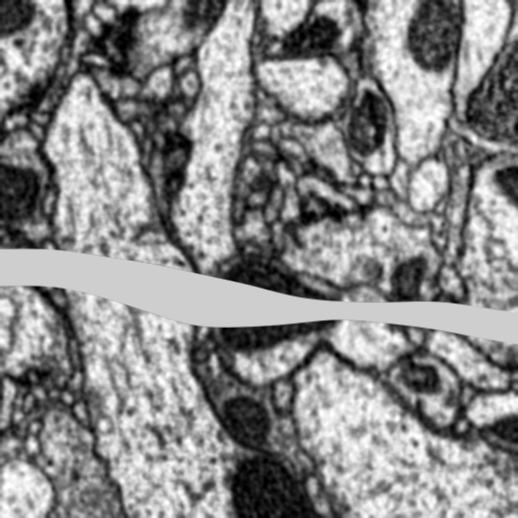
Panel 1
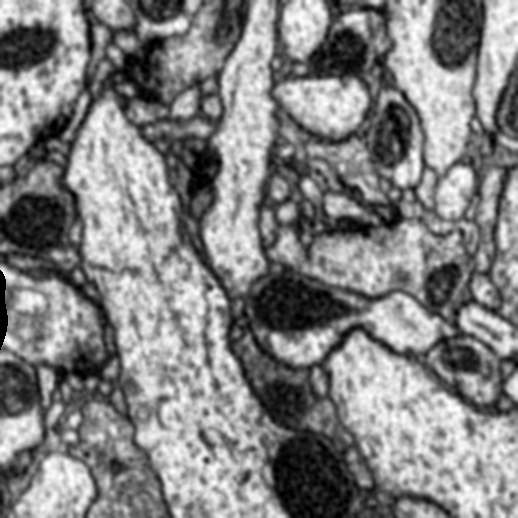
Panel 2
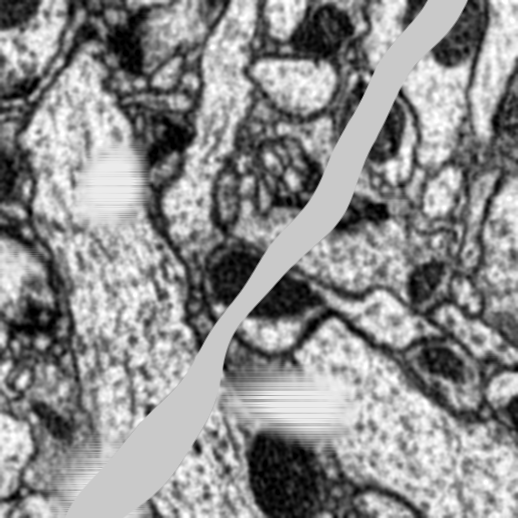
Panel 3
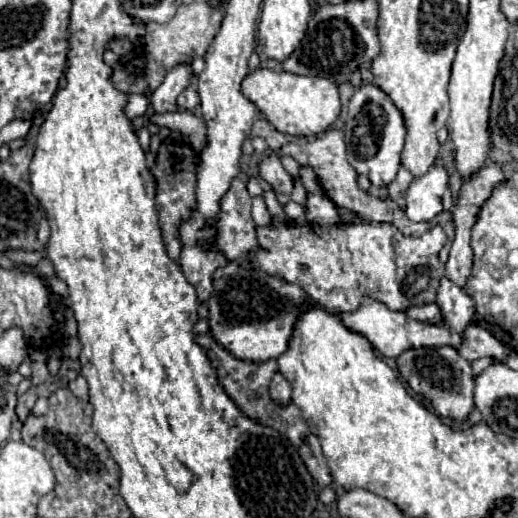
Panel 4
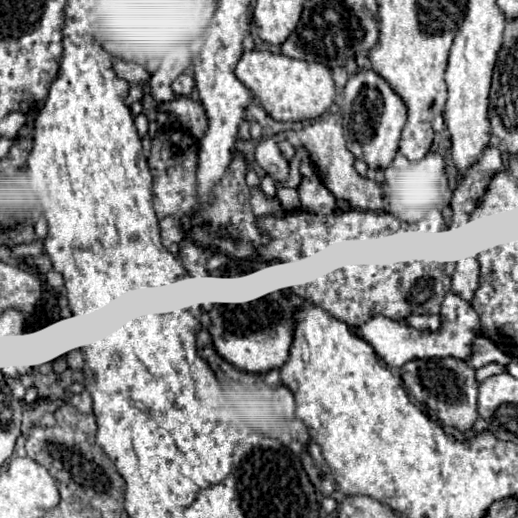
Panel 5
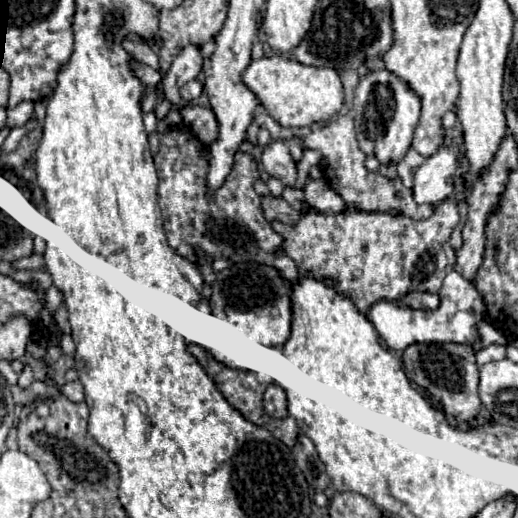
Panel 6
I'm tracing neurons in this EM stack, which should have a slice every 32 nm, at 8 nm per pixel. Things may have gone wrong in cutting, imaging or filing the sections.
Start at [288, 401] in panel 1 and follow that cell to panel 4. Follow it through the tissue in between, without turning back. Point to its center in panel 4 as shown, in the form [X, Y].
[281, 390]

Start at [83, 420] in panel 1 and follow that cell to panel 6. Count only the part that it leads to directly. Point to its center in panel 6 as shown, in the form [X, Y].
[74, 392]

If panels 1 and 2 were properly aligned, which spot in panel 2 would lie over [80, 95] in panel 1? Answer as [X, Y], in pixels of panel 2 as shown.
[104, 123]

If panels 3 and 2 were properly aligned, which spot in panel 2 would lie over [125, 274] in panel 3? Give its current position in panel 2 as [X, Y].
[169, 307]

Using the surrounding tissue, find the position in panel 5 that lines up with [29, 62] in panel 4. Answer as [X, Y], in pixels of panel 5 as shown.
[26, 54]

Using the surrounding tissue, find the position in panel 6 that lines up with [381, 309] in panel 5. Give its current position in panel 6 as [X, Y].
[383, 290]

